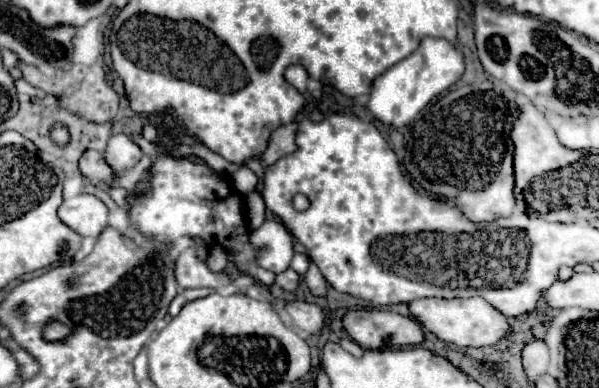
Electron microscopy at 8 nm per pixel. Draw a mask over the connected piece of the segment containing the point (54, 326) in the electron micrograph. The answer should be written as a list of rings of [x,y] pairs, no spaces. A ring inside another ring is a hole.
[[[51,322],[47,328],[45,328],[45,334],[43,334],[43,338],[45,340],[63,340],[65,336],[69,336],[69,328],[67,326],[63,326],[63,324],[59,324],[59,322]]]

